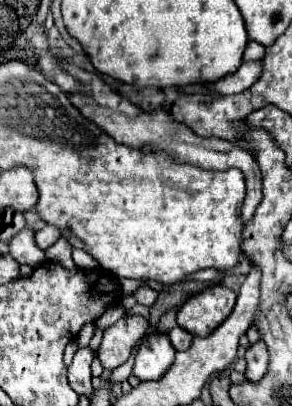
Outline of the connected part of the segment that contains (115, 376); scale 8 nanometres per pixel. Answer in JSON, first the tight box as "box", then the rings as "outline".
{"box":[110,347,138,383],"outline":[[[134,347],[134,351],[132,351],[132,355],[130,355],[130,359],[124,363],[124,365],[120,365],[118,369],[114,369],[112,371],[112,377],[110,377],[110,381],[112,383],[120,383],[120,381],[126,381],[130,375],[132,375],[132,363],[134,363],[134,357],[136,357],[136,351],[138,351],[138,347]]]}

